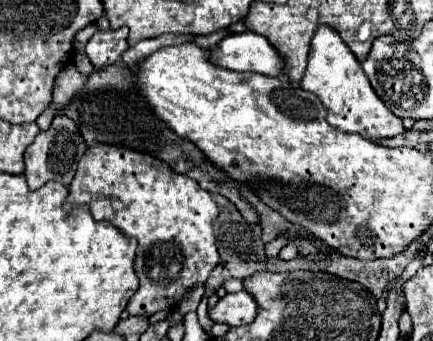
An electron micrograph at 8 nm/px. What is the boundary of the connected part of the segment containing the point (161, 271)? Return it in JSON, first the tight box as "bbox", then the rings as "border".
{"bbox":[66,144,220,316],"border":[[[108,144],[90,146],[86,154],[80,158],[76,176],[68,188],[66,210],[70,212],[72,208],[84,204],[90,206],[90,214],[94,220],[108,220],[124,236],[138,240],[134,270],[140,280],[140,286],[126,306],[130,316],[140,314],[152,316],[154,312],[174,308],[192,286],[204,284],[208,280],[208,274],[218,264],[218,250],[212,234],[212,222],[218,216],[220,208],[210,198],[210,194],[198,186],[198,182],[174,174],[164,162],[158,162],[156,158]]]}

